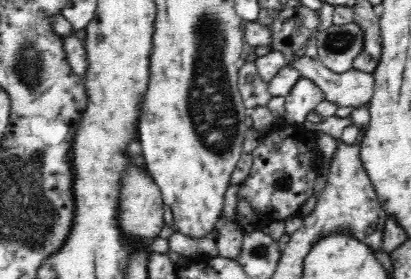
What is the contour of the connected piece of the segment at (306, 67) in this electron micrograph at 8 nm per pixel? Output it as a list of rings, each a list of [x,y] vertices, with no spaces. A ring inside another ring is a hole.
[[[304,55],[290,66],[302,73],[302,78],[311,79],[322,91],[326,101],[338,107],[366,107],[374,95],[373,74],[356,69],[344,73],[330,71],[319,57]]]

